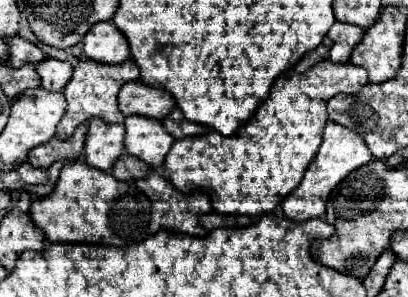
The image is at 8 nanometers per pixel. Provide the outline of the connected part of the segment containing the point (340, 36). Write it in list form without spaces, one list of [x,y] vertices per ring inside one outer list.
[[[336,22],[328,32],[328,38],[334,40],[334,46],[330,48],[330,60],[332,62],[348,62],[352,48],[362,40],[362,36],[364,36],[362,28],[344,24],[344,22]]]

